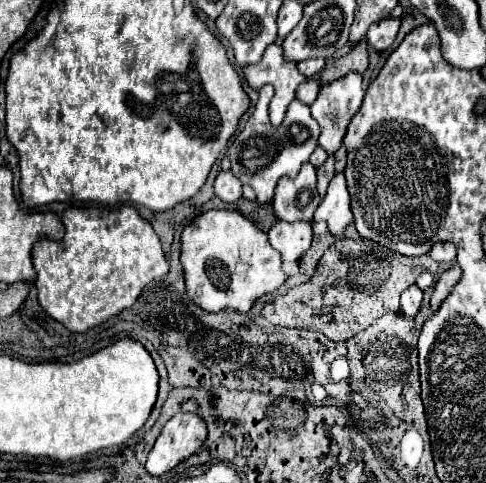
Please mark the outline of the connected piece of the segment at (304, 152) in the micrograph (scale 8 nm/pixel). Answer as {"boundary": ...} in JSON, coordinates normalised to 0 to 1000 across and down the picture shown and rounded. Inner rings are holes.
{"boundary":[[[547,176],[535,184],[535,205],[527,213],[527,226],[523,234],[514,238],[506,263],[486,280],[477,304],[469,308],[469,325],[477,333],[477,354],[481,362],[490,362],[490,371],[498,371],[502,383],[514,383],[523,387],[527,404],[531,404],[531,420],[551,420],[564,404],[564,387],[572,379],[576,366],[584,362],[605,362],[613,358],[613,346],[621,333],[634,333],[638,329],[638,317],[646,313],[646,304],[654,300],[654,280],[658,280],[658,263],[650,255],[650,246],[638,238],[638,222],[613,205],[601,209],[588,242],[584,242],[584,255],[576,263],[560,263],[556,255],[556,242],[551,242],[551,209],[560,205],[564,197],[564,180]],[[506,321],[514,325],[539,325],[539,321],[551,321],[551,346],[531,346],[519,354],[510,354],[502,346],[502,333],[506,333]]]}

